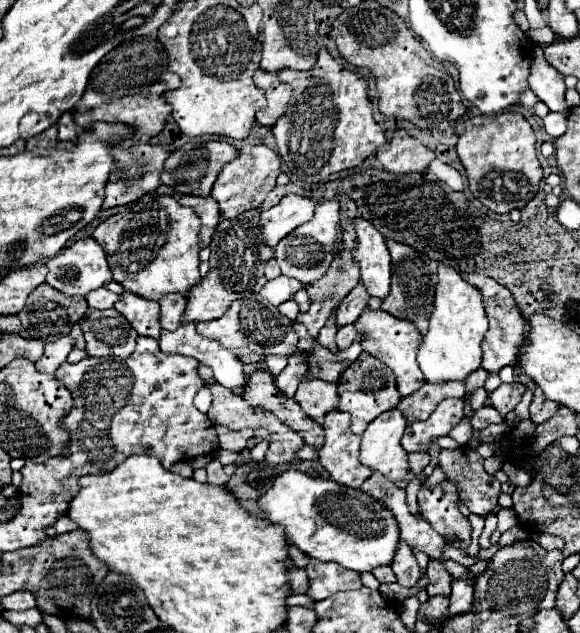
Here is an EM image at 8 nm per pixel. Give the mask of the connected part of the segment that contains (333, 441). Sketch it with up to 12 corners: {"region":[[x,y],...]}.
{"region":[[341,410],[325,416],[319,462],[337,484],[359,488],[373,474]]}

